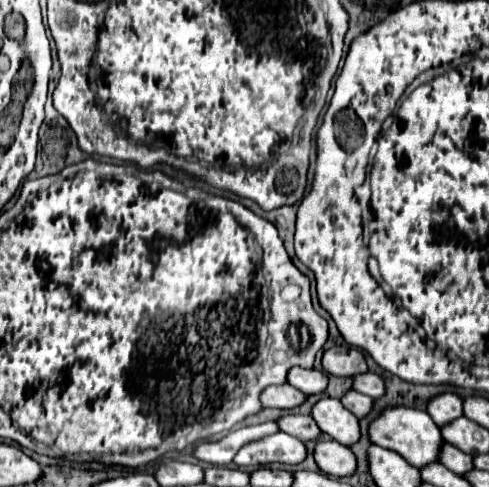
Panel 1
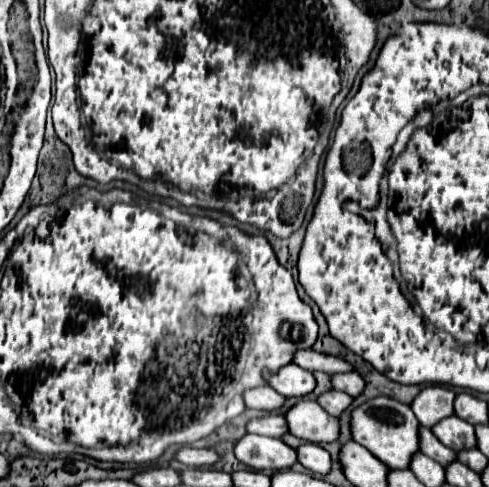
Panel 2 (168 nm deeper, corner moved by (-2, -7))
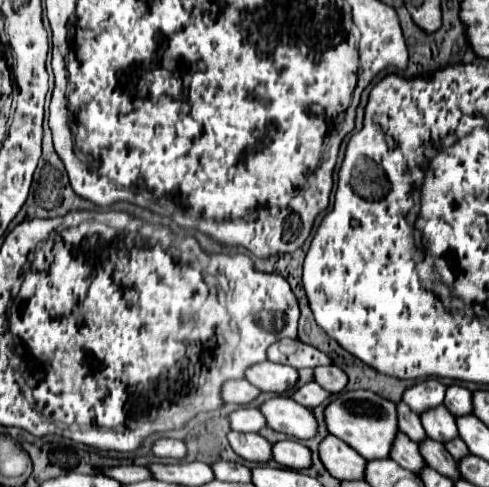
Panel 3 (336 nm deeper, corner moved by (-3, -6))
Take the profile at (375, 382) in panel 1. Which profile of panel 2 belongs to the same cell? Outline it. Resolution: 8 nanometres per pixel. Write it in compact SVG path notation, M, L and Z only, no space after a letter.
M346 372L346 374L336 374L330 378L332 380L332 388L346 392L350 396L358 396L364 390L364 380L358 372Z

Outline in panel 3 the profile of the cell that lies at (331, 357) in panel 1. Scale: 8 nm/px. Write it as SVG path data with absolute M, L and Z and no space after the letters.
M281 339L277 343L273 343L267 349L267 359L273 363L283 363L283 365L291 365L295 369L303 369L303 367L321 367L321 365L331 365L329 355L323 355L323 351L301 343L297 339Z

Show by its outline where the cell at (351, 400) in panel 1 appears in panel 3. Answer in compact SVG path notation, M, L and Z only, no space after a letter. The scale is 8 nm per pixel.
M313 381L313 383L307 383L307 385L297 387L291 397L293 397L297 403L301 403L303 407L315 409L315 407L321 405L325 399L329 399L331 393L329 393L329 391L323 391L323 387L319 387L319 385Z

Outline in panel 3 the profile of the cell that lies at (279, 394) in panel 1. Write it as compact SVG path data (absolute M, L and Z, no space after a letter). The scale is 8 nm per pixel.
M245 379L239 381L227 381L223 385L223 399L225 403L235 403L235 405L247 405L253 399L257 399L261 393L255 385L247 383Z

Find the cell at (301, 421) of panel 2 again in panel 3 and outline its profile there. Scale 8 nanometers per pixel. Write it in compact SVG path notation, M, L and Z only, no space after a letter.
M273 397L261 405L267 425L295 439L311 439L317 435L317 419L311 409L301 407L291 397Z

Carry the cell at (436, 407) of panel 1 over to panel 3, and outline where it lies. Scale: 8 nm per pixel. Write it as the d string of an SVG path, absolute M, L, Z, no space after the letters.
M427 379L427 381L421 381L421 383L413 385L411 389L407 389L403 393L403 401L411 407L411 411L421 415L423 411L429 411L431 407L443 405L445 391L447 391L447 387L441 381Z

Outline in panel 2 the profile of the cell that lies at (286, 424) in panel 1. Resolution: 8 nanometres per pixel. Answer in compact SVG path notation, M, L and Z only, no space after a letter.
M274 414L262 416L262 418L252 418L246 424L246 432L280 438L282 434L286 434L286 422L284 422L284 416L274 416Z

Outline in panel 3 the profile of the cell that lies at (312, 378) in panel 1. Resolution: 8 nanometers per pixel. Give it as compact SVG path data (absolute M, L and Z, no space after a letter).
M271 361L257 363L245 371L245 379L259 387L261 391L271 391L271 393L287 393L297 387L297 369L289 365L279 365Z

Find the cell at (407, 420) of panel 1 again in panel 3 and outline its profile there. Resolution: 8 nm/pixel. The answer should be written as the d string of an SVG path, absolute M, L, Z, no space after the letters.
M371 391L339 393L339 397L327 405L325 419L327 419L329 433L343 439L347 445L351 445L367 461L387 459L391 453L391 443L395 441L395 435L399 433L397 405L393 401L379 397L377 393L371 393Z

